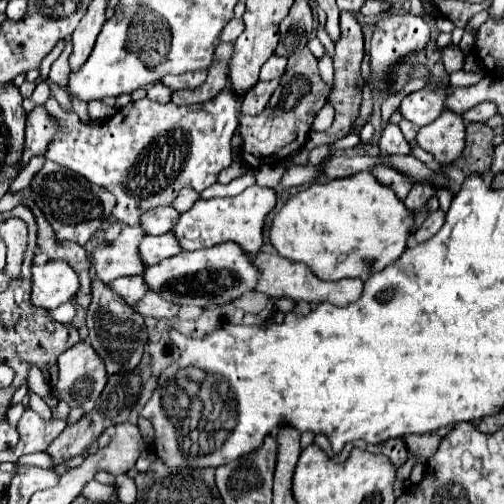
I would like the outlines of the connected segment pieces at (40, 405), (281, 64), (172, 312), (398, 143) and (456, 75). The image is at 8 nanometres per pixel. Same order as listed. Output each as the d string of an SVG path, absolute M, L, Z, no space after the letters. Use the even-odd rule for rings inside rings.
M29 391L29 407L31 407L33 411L41 413L41 415L43 415L43 419L53 421L53 413L51 413L51 409L47 407L47 403L45 403L37 393L33 393L33 391Z
M273 55L261 69L261 75L259 75L259 81L271 81L271 79L279 79L285 71L285 65L287 65L287 59L281 59L277 55Z
M149 291L137 305L135 309L143 315L143 317L175 317L179 313L179 305L165 301L161 295L157 295L155 291Z
M387 123L387 127L383 129L381 133L381 139L379 139L379 151L383 155L407 155L411 149L411 145L405 141L399 125L395 123Z
M459 70L453 72L449 76L449 84L452 87L468 87L477 82L477 77L474 72L465 72Z

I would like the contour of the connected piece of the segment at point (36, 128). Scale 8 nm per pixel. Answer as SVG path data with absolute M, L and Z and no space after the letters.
M43 105L35 107L31 113L27 113L27 129L25 129L25 155L21 159L21 167L33 157L43 155L53 141L53 137L59 133L59 123L53 119Z

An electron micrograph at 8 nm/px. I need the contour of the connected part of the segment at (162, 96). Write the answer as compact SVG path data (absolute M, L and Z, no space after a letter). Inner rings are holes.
M155 83L149 87L147 91L147 99L157 101L157 103L169 103L171 99L171 91L167 87L163 87L163 83Z

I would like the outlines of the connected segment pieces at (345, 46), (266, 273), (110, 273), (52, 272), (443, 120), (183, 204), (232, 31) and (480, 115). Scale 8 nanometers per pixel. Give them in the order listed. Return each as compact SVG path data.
M341 11L341 35L335 41L335 55L333 55L333 67L335 67L335 77L333 77L333 93L329 95L329 101L335 109L335 121L333 125L323 131L323 133L311 133L311 141L307 141L307 149L321 147L321 145L331 145L337 139L345 137L351 129L353 119L357 117L359 105L361 105L361 89L363 89L363 77L361 77L361 59L365 55L363 49L363 31L359 21L355 19L353 13Z
M259 251L259 253L253 253L253 263L257 263L257 267L261 265L261 279L257 283L257 291L261 291L273 299L289 297L293 301L307 301L307 303L329 301L333 305L349 305L355 299L359 299L363 293L363 281L361 279L323 281L317 275L313 275L313 271L309 267L305 267L305 263L289 263L289 259L283 259L279 255Z
M141 225L123 227L121 235L109 243L99 245L91 253L91 267L101 277L101 281L111 283L125 275L145 275L145 263L141 261L139 243L147 233Z
M49 261L45 265L33 265L33 291L31 299L37 307L57 309L59 305L73 301L79 291L79 275L65 261Z
M449 109L441 113L433 123L419 129L417 145L431 153L439 167L455 163L465 149L465 125L461 115Z
M183 189L183 191L177 195L173 207L175 207L177 211L189 211L189 209L195 205L197 199L199 199L199 193L197 193L197 191L193 191L193 189Z
M231 19L225 27L225 33L221 33L221 41L235 41L243 33L243 29L243 19Z
M481 103L473 109L469 109L469 113L463 115L465 121L487 121L497 113L497 107L493 107L493 103Z

